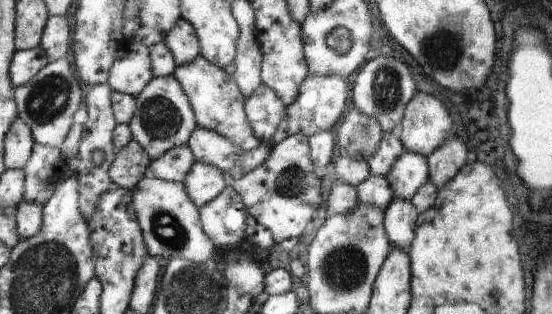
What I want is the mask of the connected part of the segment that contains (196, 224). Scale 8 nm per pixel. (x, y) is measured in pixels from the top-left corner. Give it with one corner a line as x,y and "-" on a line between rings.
147,175
134,190
134,203
145,230
146,245
151,255
164,259
190,259
196,263
220,262
221,251
202,227
202,216
197,203
190,197
189,187
180,181
166,181

